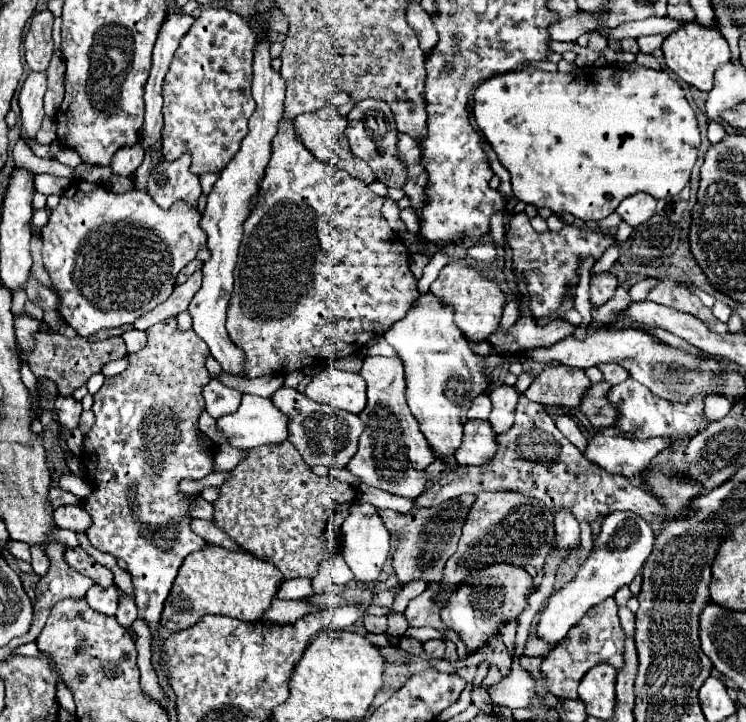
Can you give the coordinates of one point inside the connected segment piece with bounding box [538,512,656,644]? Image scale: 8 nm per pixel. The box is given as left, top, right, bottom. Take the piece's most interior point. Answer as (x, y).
(625, 541)

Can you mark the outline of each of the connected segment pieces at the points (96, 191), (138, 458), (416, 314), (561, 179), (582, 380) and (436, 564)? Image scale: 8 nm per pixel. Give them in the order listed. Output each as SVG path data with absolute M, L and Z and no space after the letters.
M72 182L62 194L60 204L50 212L48 224L42 228L42 242L44 268L62 298L58 312L80 336L90 336L102 328L134 324L136 318L164 302L174 290L176 274L196 258L206 238L200 230L198 210L184 202L164 210L140 190L114 194L104 184Z
M168 318L168 320L160 322L160 324L154 324L152 328L146 330L146 334L148 334L148 344L146 344L138 354L130 354L130 356L128 356L129 366L127 369L119 375L106 378L106 384L94 394L92 412L94 412L94 416L96 416L96 422L94 422L92 430L86 434L84 450L82 450L82 464L86 466L86 478L90 480L90 484L92 484L92 488L94 488L92 496L88 496L88 498L84 500L84 510L86 510L86 512L90 514L90 518L92 518L92 526L90 526L88 532L86 532L86 534L88 534L88 540L90 540L90 544L92 544L94 548L98 548L98 550L102 550L102 552L108 552L108 554L112 554L112 556L116 556L116 558L122 558L122 560L128 564L128 572L130 572L132 584L134 584L134 596L136 596L136 606L138 606L138 618L142 618L142 620L148 624L150 634L156 638L156 636L158 636L158 628L160 628L162 606L164 606L164 600L166 600L168 594L170 594L172 582L174 582L174 578L176 578L176 572L178 572L182 560L184 560L190 552L196 552L196 550L200 550L200 548L206 544L200 536L196 536L196 534L190 530L190 518L186 516L186 512L188 512L188 502L190 502L190 500L184 498L184 496L178 492L178 484L180 484L180 480L184 480L184 478L198 480L198 478L208 476L208 474L212 472L212 458L214 458L214 452L212 452L212 448L202 446L202 444L198 442L198 436L196 436L196 430L198 430L198 428L196 428L196 426L198 426L198 414L200 414L202 408L204 408L202 388L204 388L204 386L208 384L208 380L210 380L210 374L208 374L208 370L206 370L206 366L204 366L204 360L206 360L206 356L210 354L206 342L200 340L200 338L196 336L194 330L188 330L188 332L178 330L178 328L176 328L176 318Z
M430 292L420 296L412 310L388 330L388 344L404 360L406 386L408 386L408 406L416 416L422 434L432 446L438 460L446 462L454 456L462 442L462 428L468 420L468 406L472 398L488 388L488 378L484 372L492 372L504 362L504 356L490 354L486 360L478 360L462 332L454 326L452 310Z
M632 62L632 64L610 64L610 66L604 66L604 68L576 68L568 74L544 72L544 70L532 68L532 66L528 66L524 70L518 70L518 72L500 74L500 76L490 78L488 82L484 82L476 88L474 102L472 102L472 112L474 112L478 128L484 132L492 150L498 154L500 164L510 172L512 192L518 200L522 200L526 204L534 204L536 208L546 206L554 214L568 212L568 214L574 214L576 218L582 218L586 222L588 220L604 220L608 214L612 214L616 210L616 206L626 196L632 196L636 192L648 192L654 198L666 198L666 196L674 196L674 194L682 192L682 188L690 180L690 172L696 164L698 148L702 144L696 114L694 114L692 106L688 104L680 84L676 80L672 80L668 76L668 72L664 72L664 70L656 72L656 70L640 66L636 62Z
M548 364L534 378L524 396L542 406L554 404L554 406L576 408L580 404L582 394L590 386L592 382L584 376L584 370L560 364Z
M462 494L460 498L452 498L448 502L442 502L440 506L432 508L418 508L408 514L398 514L388 508L380 508L378 514L382 514L382 520L390 534L400 536L400 544L394 552L394 570L400 578L400 584L406 584L410 580L422 578L426 582L434 582L442 578L442 568L446 560L456 552L456 544L462 532L462 526L466 522L468 510L472 508L472 502L476 498L470 494Z

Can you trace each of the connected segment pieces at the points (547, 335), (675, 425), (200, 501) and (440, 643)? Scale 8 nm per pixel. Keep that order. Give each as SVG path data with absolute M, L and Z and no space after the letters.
M528 298L520 306L520 320L512 326L510 332L496 330L490 340L500 348L500 352L524 352L534 350L536 346L552 346L552 342L560 342L560 338L568 338L568 334L576 334L578 326L566 322L564 318L550 320L548 324L538 324L530 318Z
M628 378L616 386L610 388L608 392L608 402L612 402L612 406L616 406L618 410L618 418L614 428L618 428L624 438L630 440L648 440L648 438L668 438L670 446L678 444L680 440L690 440L692 434L696 434L704 420L704 394L694 394L690 398L690 402L684 404L672 404L668 400L660 400L658 396L654 396L646 386L642 386L640 382L636 382L634 378Z
M196 496L192 502L190 502L190 508L192 508L192 518L204 518L204 520L212 520L212 504L206 502L202 496Z
M428 640L422 644L422 648L424 648L424 654L428 658L442 658L446 644L444 644L444 640Z

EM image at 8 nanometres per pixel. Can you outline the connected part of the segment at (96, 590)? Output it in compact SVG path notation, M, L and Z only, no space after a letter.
M94 584L86 594L86 602L90 604L92 610L106 614L106 616L114 616L116 608L118 608L118 592L114 586L102 588L102 586Z

